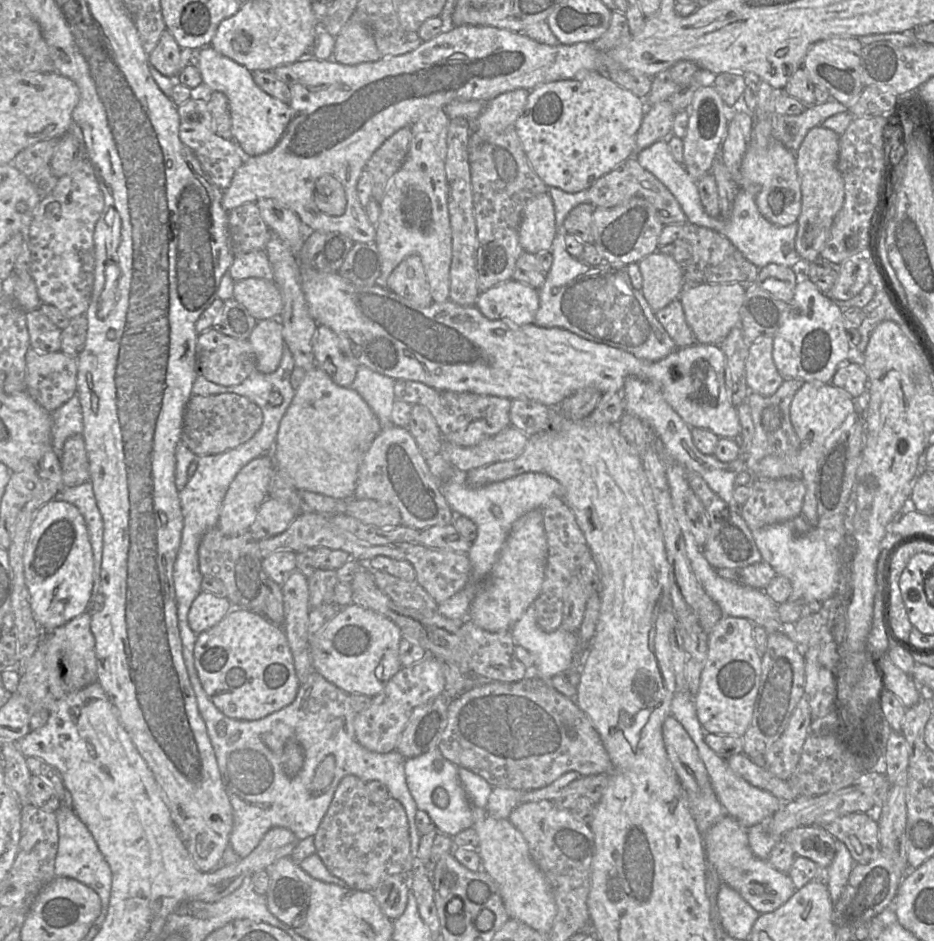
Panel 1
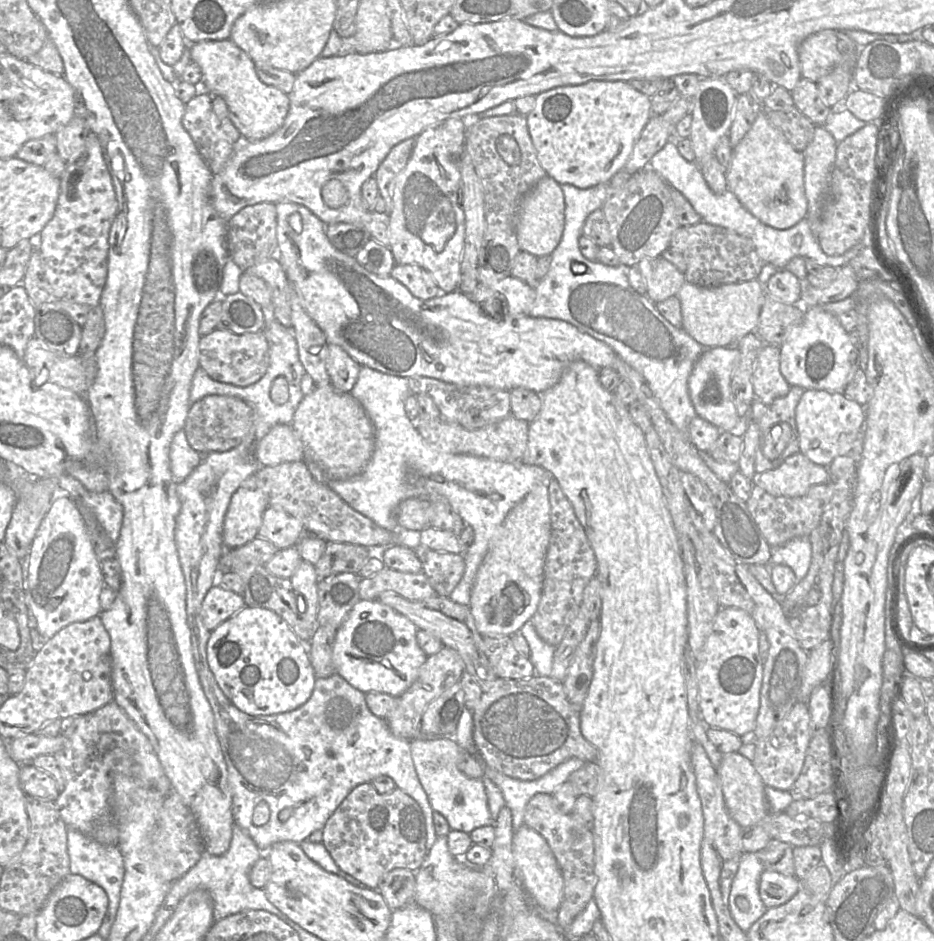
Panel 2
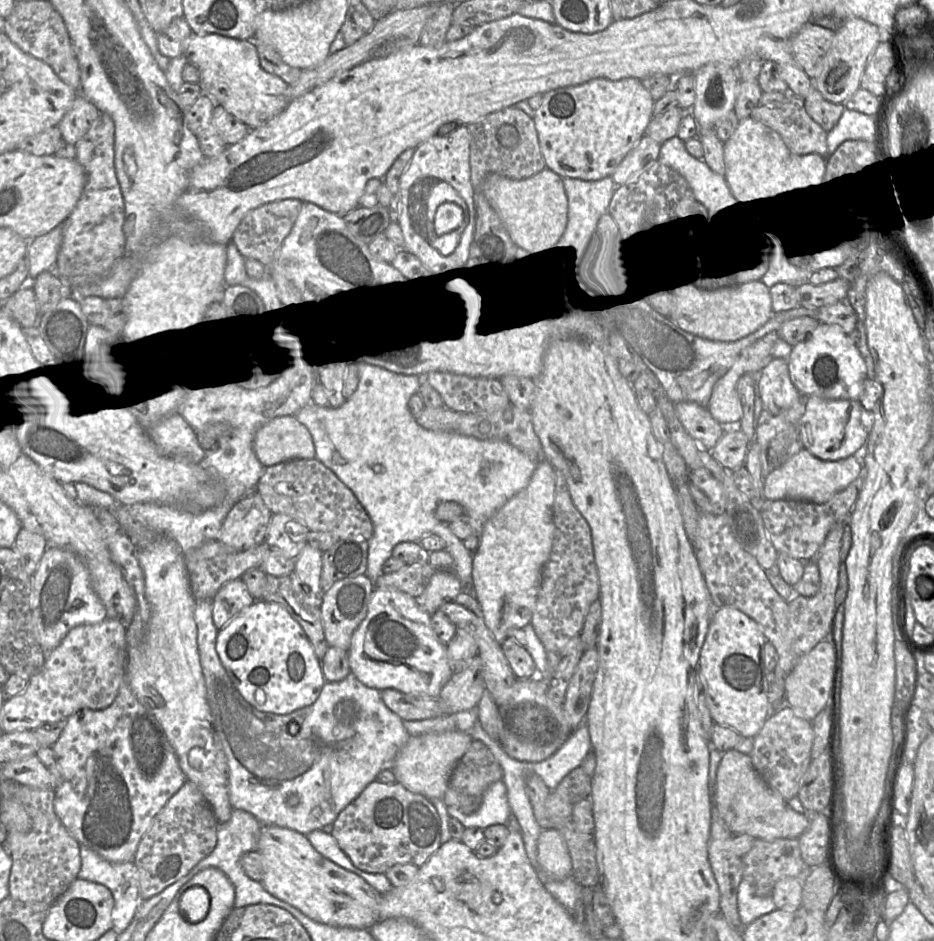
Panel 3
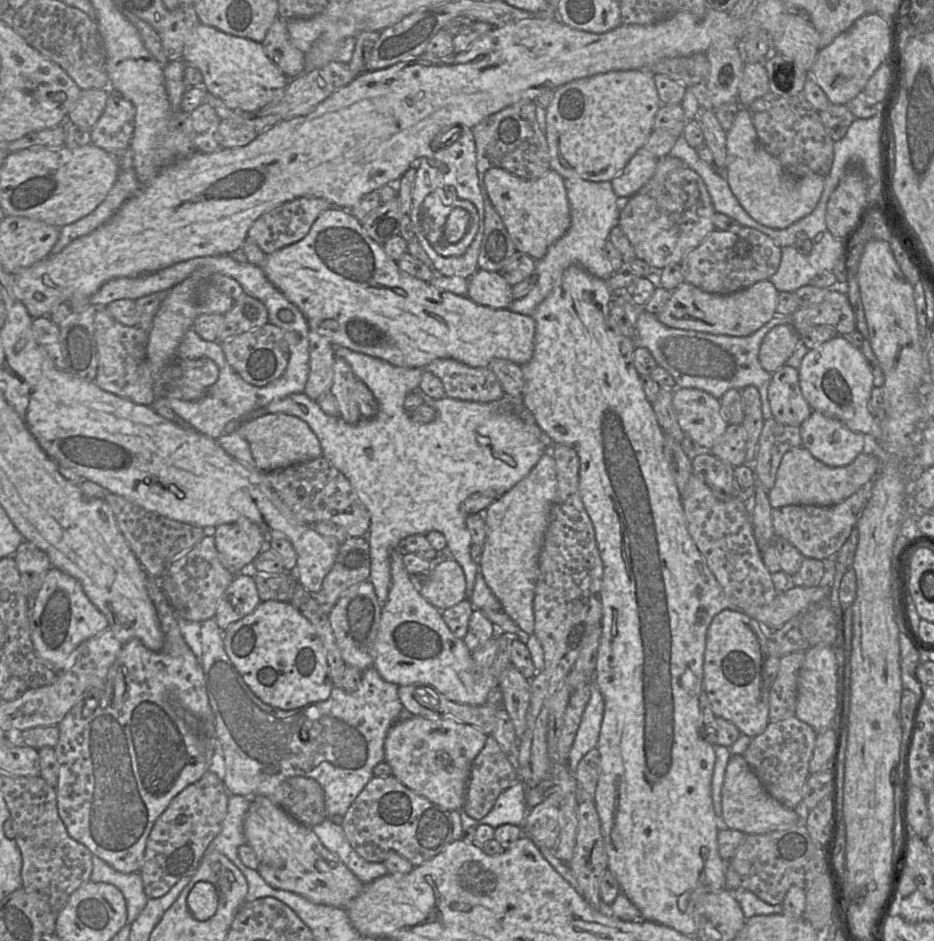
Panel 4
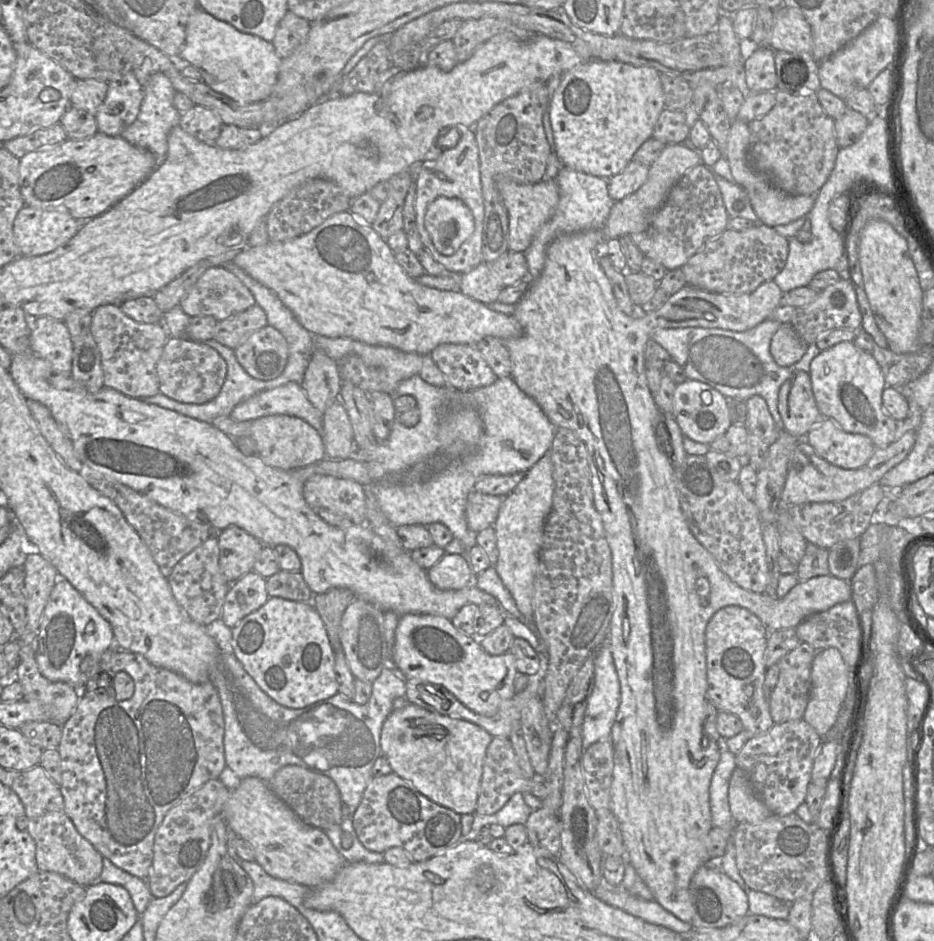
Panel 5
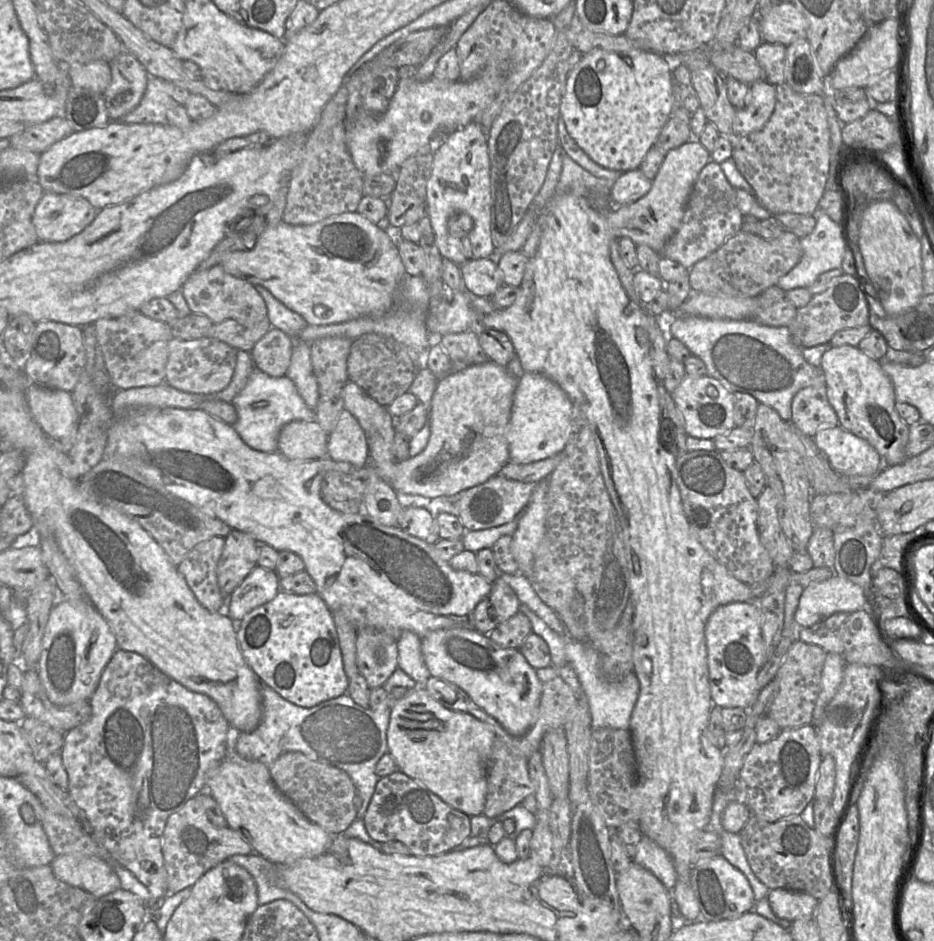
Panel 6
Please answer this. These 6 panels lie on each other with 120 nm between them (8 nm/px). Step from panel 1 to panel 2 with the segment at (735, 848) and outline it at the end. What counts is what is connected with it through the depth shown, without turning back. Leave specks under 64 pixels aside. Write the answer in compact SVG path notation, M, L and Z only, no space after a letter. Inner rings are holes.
M764 869L759 880L759 895L767 908L780 906L789 901L801 888L794 875L785 875Z

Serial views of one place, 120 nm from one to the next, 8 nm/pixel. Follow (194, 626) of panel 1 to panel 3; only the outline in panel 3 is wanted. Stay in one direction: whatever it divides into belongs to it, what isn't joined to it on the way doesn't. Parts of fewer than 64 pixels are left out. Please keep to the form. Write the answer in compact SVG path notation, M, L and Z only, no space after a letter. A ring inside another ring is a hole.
M241 578L227 582L212 599L214 625L220 630L255 601Z

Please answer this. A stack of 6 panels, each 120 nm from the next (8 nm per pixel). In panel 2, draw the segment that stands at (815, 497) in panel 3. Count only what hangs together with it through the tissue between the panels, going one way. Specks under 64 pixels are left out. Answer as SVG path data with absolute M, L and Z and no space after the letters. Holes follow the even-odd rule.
M802 453L788 457L777 468L755 475L753 484L776 497L801 497L808 489L829 481L827 467L813 463Z

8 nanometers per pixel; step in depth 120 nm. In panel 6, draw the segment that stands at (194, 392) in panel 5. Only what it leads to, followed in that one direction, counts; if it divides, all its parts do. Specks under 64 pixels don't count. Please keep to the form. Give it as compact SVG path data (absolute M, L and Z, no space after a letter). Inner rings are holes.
M172 338L168 343L165 383L182 392L201 396L223 390L231 381L236 365L237 350L213 338L183 340Z

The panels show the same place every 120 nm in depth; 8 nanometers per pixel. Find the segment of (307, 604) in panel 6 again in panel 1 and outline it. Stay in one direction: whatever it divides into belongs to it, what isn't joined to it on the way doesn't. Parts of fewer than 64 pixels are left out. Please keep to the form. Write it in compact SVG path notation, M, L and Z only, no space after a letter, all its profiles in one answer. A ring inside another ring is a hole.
M233 608L213 628L197 635L194 665L199 680L210 700L227 717L259 720L295 700L300 683L282 627L249 609Z

